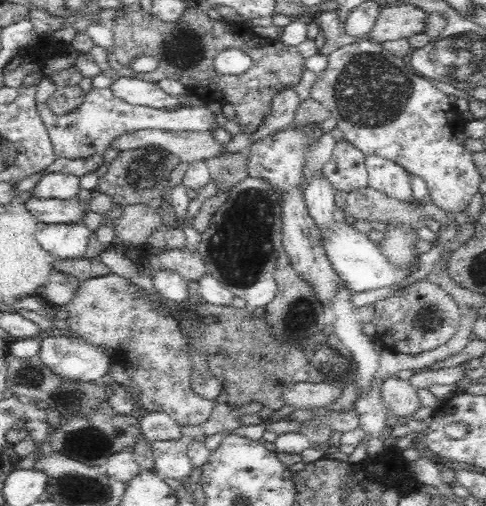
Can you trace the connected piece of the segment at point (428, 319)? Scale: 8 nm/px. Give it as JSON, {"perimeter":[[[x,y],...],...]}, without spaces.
{"perimeter":[[[421,280],[375,303],[376,335],[383,347],[398,354],[417,355],[443,346],[456,335],[462,312],[453,297],[438,284]]]}

